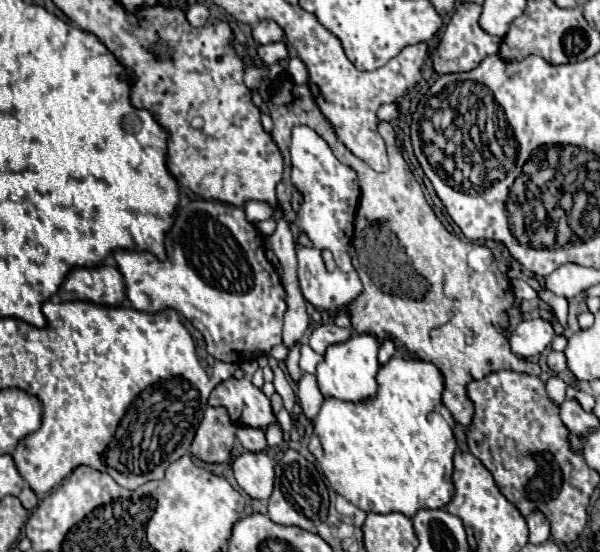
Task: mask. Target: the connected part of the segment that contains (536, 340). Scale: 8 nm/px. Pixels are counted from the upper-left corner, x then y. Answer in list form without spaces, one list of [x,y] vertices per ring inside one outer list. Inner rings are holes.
[[[543,318],[525,320],[517,326],[517,330],[509,338],[511,352],[519,358],[537,356],[551,344],[553,336],[555,336],[555,330],[553,330],[551,322],[547,322]]]

